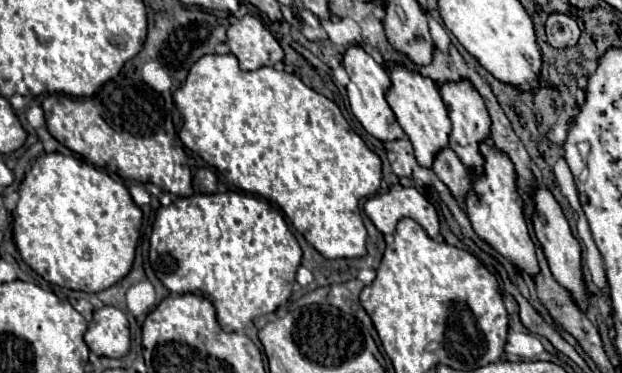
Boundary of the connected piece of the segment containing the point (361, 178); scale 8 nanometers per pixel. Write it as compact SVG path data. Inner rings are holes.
M228 53L200 57L188 71L184 85L174 93L174 103L184 121L178 135L187 149L214 165L236 187L276 203L324 257L366 255L366 227L360 215L360 199L380 189L382 161L352 131L334 101L304 85L300 77L274 67L242 71L238 59Z

